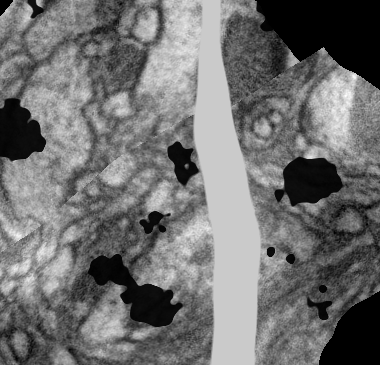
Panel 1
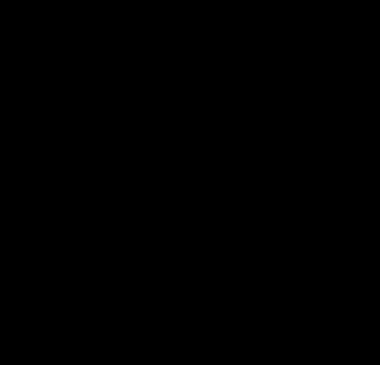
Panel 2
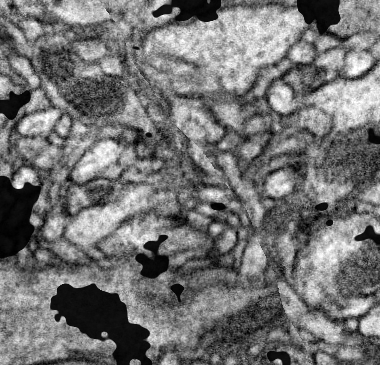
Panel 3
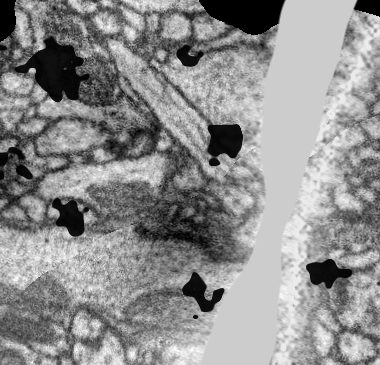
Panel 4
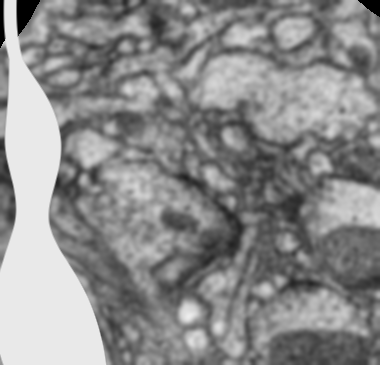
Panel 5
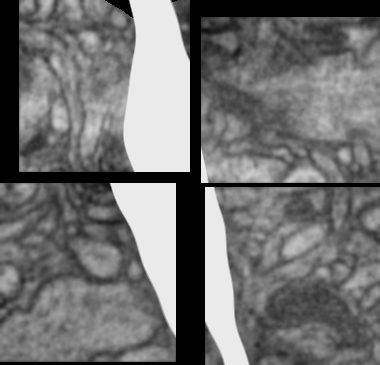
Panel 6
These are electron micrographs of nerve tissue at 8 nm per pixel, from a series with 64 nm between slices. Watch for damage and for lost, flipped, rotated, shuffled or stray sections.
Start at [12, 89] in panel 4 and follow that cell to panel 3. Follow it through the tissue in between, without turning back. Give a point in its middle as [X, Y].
[43, 124]

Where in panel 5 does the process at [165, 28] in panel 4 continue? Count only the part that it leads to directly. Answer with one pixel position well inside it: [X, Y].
[246, 35]

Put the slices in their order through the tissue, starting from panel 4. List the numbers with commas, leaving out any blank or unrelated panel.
4, 3, 6, 1, 5

